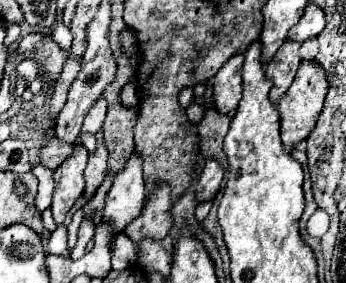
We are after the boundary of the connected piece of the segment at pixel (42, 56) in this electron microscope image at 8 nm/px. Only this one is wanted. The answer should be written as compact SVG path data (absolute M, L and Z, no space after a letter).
M36 33L20 39L18 53L40 63L44 67L48 79L52 79L52 81L56 81L60 77L62 65L66 61L66 53L50 37L42 37Z

